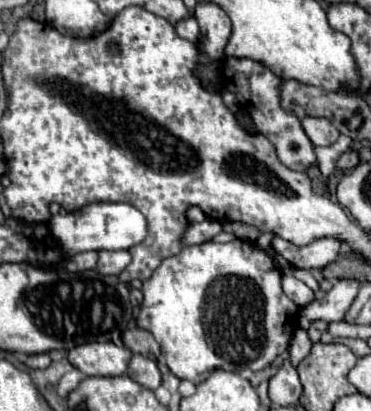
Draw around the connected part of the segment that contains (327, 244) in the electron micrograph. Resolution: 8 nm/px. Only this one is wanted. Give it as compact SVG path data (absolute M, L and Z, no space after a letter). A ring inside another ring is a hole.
M275 236L271 242L271 248L275 250L275 254L283 256L293 266L307 268L307 270L311 270L311 268L321 270L327 264L331 264L339 254L339 246L341 246L341 242L337 238L319 238L303 248L297 248L279 236Z

